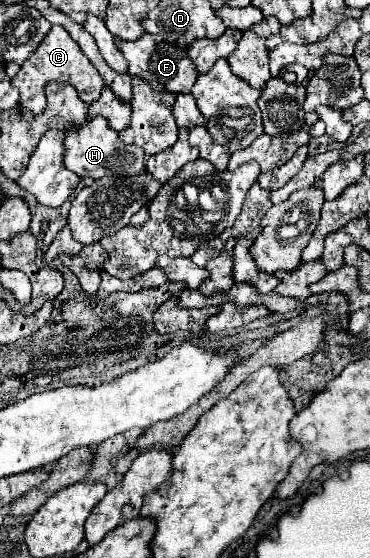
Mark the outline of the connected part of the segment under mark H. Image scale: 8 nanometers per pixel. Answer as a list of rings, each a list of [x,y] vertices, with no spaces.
[[[97,115],[93,119],[87,117],[85,123],[81,123],[79,127],[71,127],[65,129],[65,167],[73,173],[77,173],[79,177],[93,177],[93,179],[101,179],[101,177],[111,177],[111,175],[137,175],[143,171],[143,153],[139,151],[139,147],[135,145],[125,145],[119,135],[107,125],[107,119]]]

